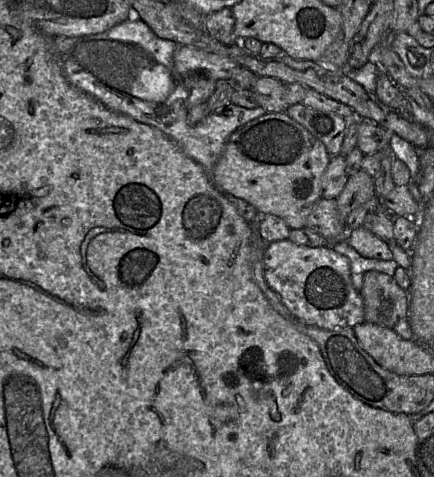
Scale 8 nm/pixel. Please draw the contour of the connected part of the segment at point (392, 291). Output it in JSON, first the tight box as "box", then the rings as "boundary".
{"box":[360,270,408,329],"boundary":[[[375,270],[366,272],[360,294],[365,322],[393,329],[397,322],[407,319],[408,291],[402,289],[392,276]]]}

